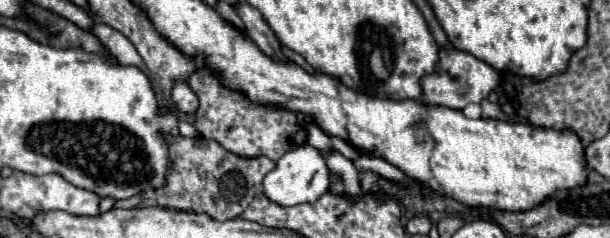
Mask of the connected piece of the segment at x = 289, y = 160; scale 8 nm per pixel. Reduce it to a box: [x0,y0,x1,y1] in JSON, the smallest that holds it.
[263,145,331,207]

